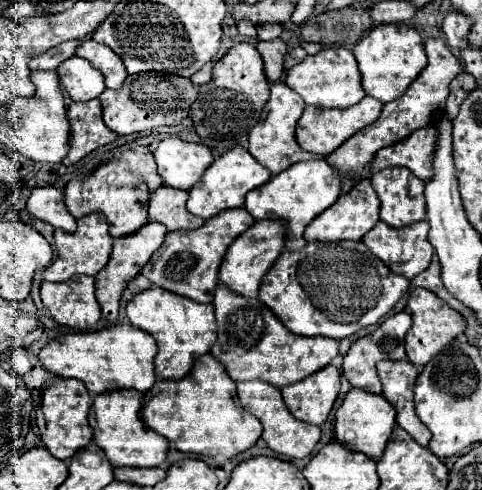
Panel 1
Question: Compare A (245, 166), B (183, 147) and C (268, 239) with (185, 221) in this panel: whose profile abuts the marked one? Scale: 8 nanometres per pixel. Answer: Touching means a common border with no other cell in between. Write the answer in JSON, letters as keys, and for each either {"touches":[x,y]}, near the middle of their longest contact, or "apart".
{"A":{"touches":[191,212]},"B":{"touches":[175,187]},"C":"apart"}

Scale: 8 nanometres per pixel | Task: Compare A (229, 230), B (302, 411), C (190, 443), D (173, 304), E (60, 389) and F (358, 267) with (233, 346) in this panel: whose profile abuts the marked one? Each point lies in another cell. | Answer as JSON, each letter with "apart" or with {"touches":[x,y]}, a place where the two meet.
{"A":{"touches":[214,293]},"B":{"touches":[309,375]},"C":{"touches":[224,367]},"D":{"touches":[216,327]},"E":"apart","F":{"touches":[288,328]}}

